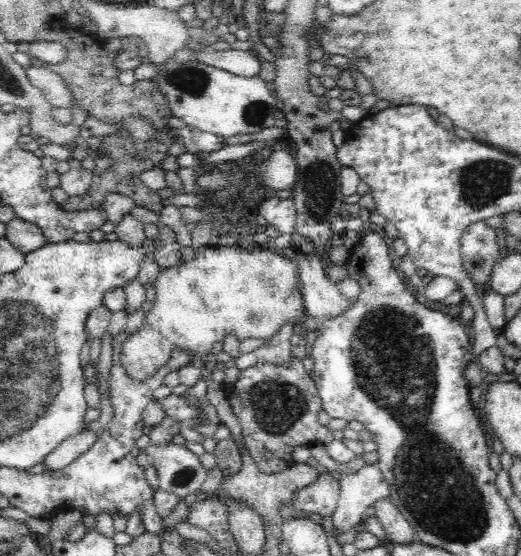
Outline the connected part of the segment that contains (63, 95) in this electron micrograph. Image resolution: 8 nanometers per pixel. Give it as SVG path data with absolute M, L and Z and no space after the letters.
M35 63L25 66L27 78L31 86L37 87L53 108L71 108L72 93L69 92L64 80L53 71L49 71L43 64Z

